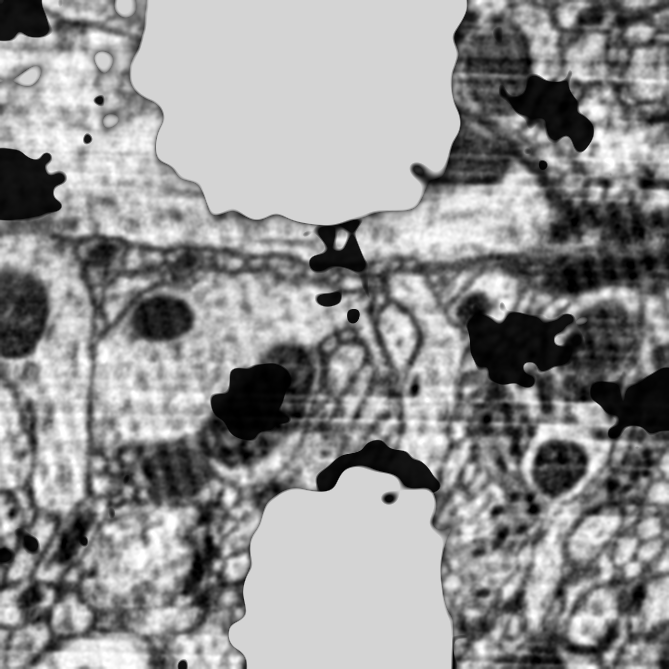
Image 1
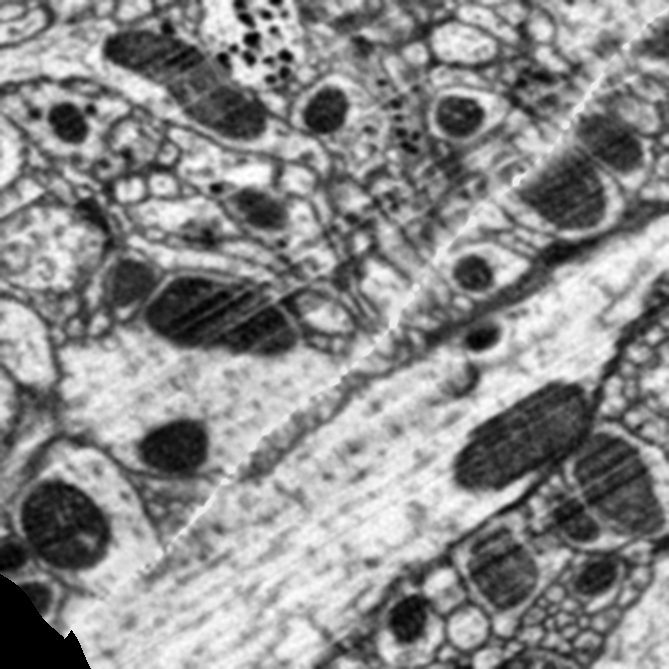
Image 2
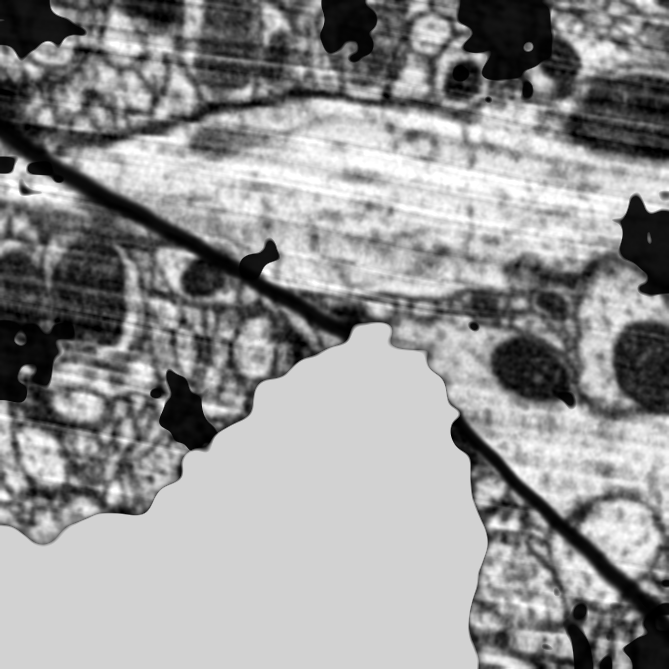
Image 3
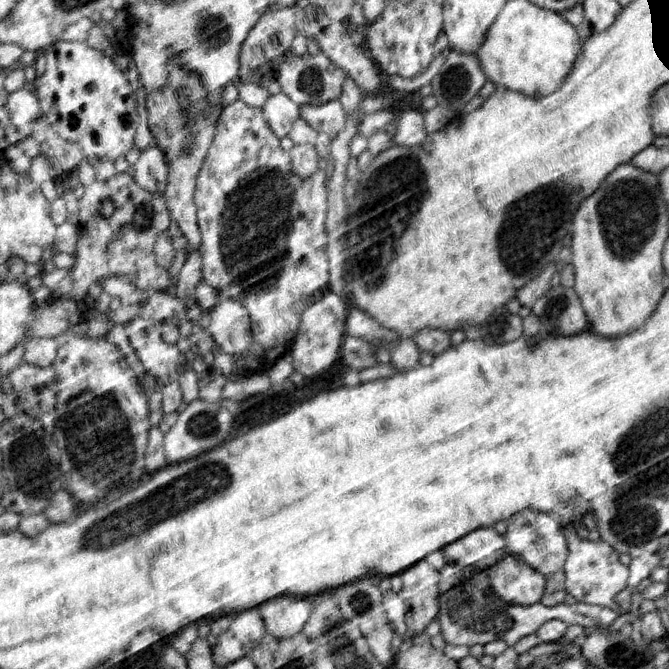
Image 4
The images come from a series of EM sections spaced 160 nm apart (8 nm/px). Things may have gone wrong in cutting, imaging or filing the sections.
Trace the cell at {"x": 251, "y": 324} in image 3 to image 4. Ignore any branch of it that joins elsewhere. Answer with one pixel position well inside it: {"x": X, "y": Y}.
{"x": 230, "y": 325}

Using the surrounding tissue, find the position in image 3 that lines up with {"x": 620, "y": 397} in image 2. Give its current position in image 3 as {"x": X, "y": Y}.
{"x": 158, "y": 113}

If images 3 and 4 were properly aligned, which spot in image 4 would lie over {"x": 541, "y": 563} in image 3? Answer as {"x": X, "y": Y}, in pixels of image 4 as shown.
{"x": 437, "y": 40}

